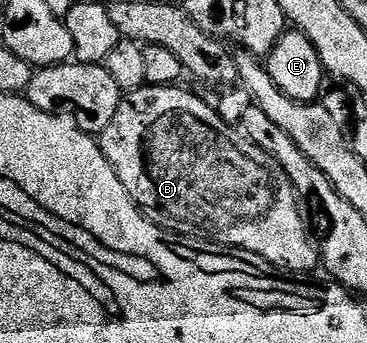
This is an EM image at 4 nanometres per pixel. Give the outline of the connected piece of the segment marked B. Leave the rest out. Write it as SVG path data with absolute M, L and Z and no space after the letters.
M146 84L144 89L137 89L133 93L122 96L119 111L115 111L115 119L107 123L105 132L100 134L99 144L103 155L111 163L115 175L123 183L123 187L131 195L134 202L141 206L145 215L154 225L160 226L166 231L176 233L178 236L196 238L196 233L205 239L212 239L218 245L232 245L236 249L246 249L252 253L263 255L272 265L277 265L291 273L298 275L309 275L313 268L319 265L319 249L311 236L310 226L307 224L306 214L303 212L300 200L291 179L283 171L283 167L271 155L267 155L262 149L240 133L239 130L230 127L223 118L218 115L216 108L205 101L200 101L193 93L188 93L182 87L173 85L150 85Z

